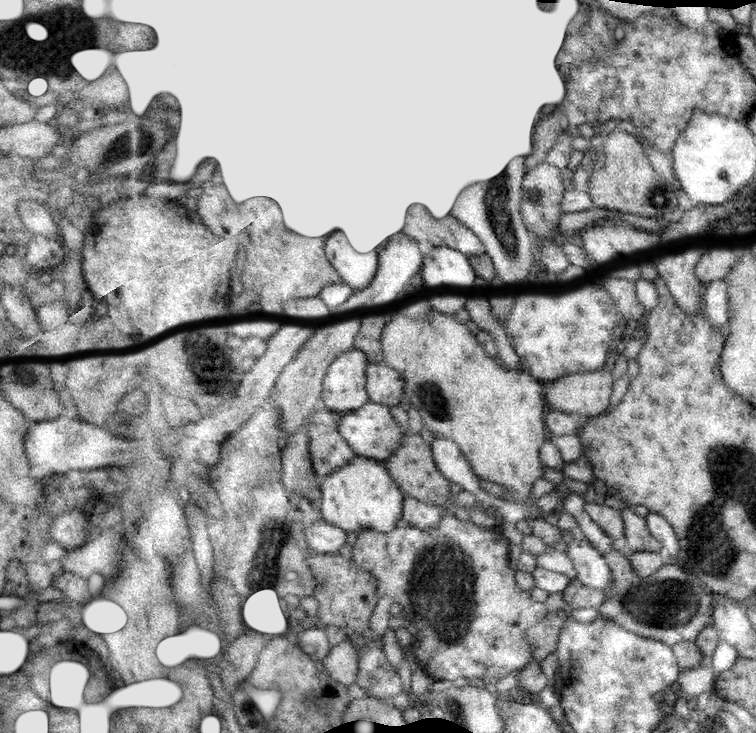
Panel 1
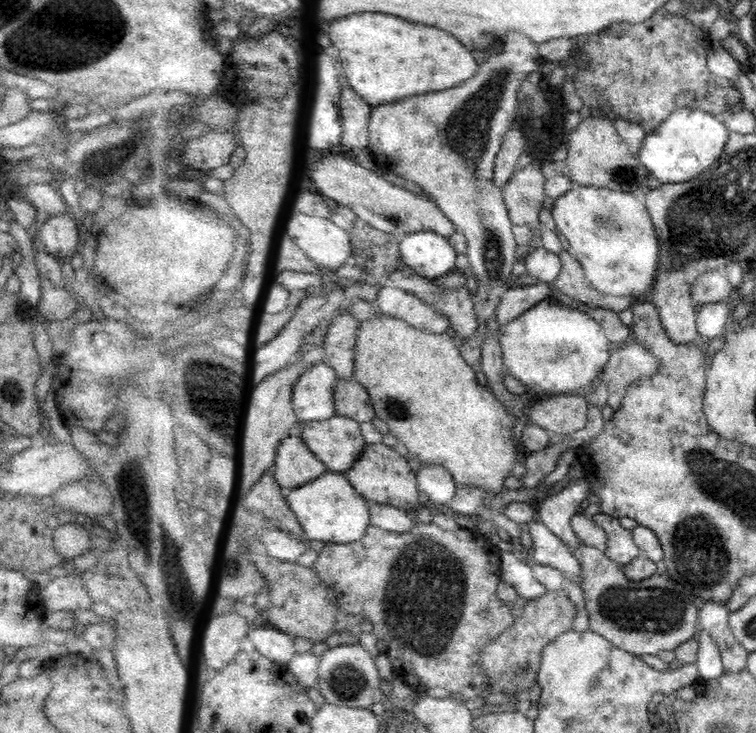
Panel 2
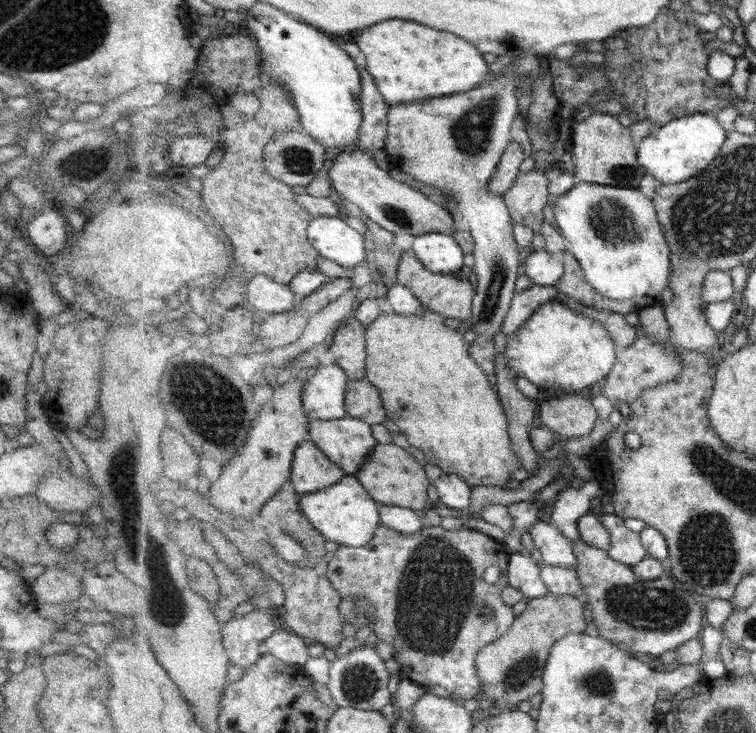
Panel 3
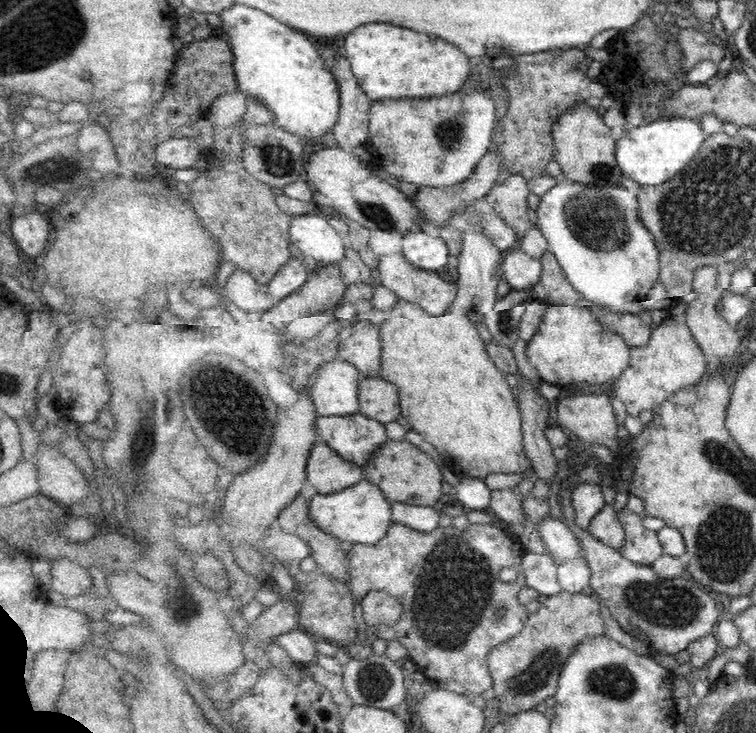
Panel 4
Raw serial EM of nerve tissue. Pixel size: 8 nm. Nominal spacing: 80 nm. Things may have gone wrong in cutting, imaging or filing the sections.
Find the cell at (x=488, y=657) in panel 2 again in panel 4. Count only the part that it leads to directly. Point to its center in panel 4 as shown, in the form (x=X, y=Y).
(x=526, y=670)

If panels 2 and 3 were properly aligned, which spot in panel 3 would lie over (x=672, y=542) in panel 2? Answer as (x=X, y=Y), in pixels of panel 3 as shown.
(x=678, y=543)

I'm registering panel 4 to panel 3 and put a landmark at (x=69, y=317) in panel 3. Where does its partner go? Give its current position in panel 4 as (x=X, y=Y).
(x=53, y=318)

